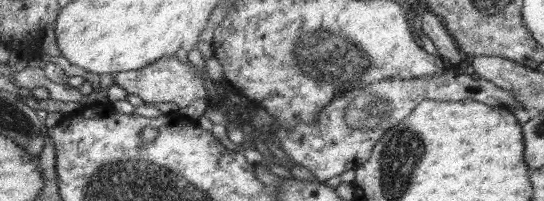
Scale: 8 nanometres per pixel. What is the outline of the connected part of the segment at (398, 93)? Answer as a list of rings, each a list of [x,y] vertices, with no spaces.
[[[447,68],[442,73],[427,78],[411,80],[385,79],[368,84],[366,87],[353,87],[351,90],[342,92],[342,94],[337,94],[335,100],[319,115],[319,120],[315,124],[299,124],[298,127],[291,128],[289,132],[281,130],[277,124],[273,124],[273,129],[270,132],[279,139],[281,149],[292,162],[305,166],[318,181],[325,182],[334,176],[341,176],[345,172],[361,167],[367,160],[370,160],[375,144],[378,144],[378,141],[391,128],[403,123],[403,120],[407,119],[407,116],[413,113],[413,110],[423,100],[457,101],[465,99],[476,100],[493,107],[499,106],[499,108],[506,108],[507,110],[509,107],[523,108],[512,92],[499,88],[495,83],[482,78],[475,80],[470,74],[459,74],[451,68]]]

